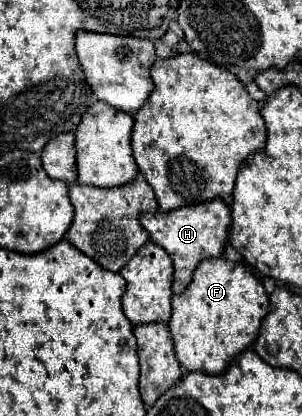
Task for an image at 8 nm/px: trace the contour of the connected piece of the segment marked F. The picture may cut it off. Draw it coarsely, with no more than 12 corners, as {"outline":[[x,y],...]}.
{"outline":[[205,258],[167,322],[183,370],[221,374],[269,298],[259,278]]}

